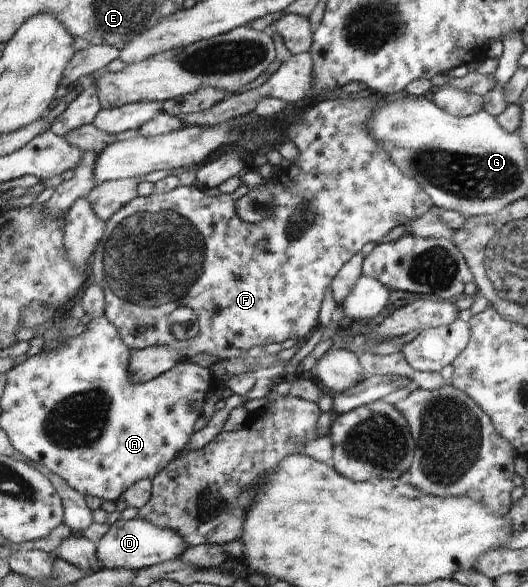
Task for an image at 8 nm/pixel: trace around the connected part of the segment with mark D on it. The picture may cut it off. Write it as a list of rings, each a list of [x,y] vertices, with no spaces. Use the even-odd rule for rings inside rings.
[[[141,518],[115,521],[96,545],[95,556],[100,562],[100,568],[107,570],[116,568],[139,570],[152,567],[159,563],[179,559],[179,556],[189,547],[179,532],[162,529],[160,526],[154,525],[152,521],[141,520]]]

